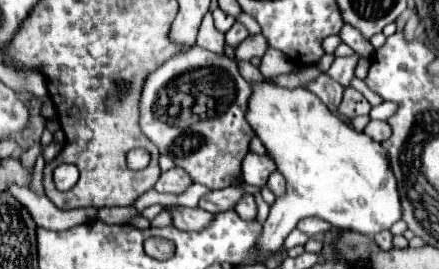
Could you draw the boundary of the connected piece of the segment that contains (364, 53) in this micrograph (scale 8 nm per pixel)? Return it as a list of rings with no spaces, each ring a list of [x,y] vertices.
[[[343,25],[343,29],[341,29],[341,39],[343,39],[343,43],[347,43],[355,53],[359,53],[361,57],[371,57],[371,53],[373,53],[373,47],[371,47],[371,43],[355,29],[355,27],[351,27],[351,25]]]

